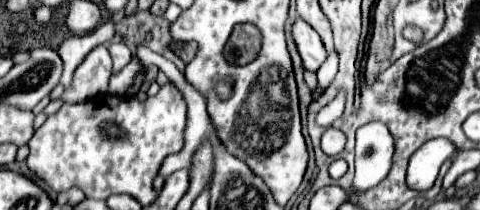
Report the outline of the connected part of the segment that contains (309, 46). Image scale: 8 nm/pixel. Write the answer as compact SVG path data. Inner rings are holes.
M303 19L295 21L295 25L293 25L293 37L295 37L297 49L299 49L301 57L303 57L305 69L317 73L317 69L327 59L327 51L325 51L325 45L323 45L321 37Z

